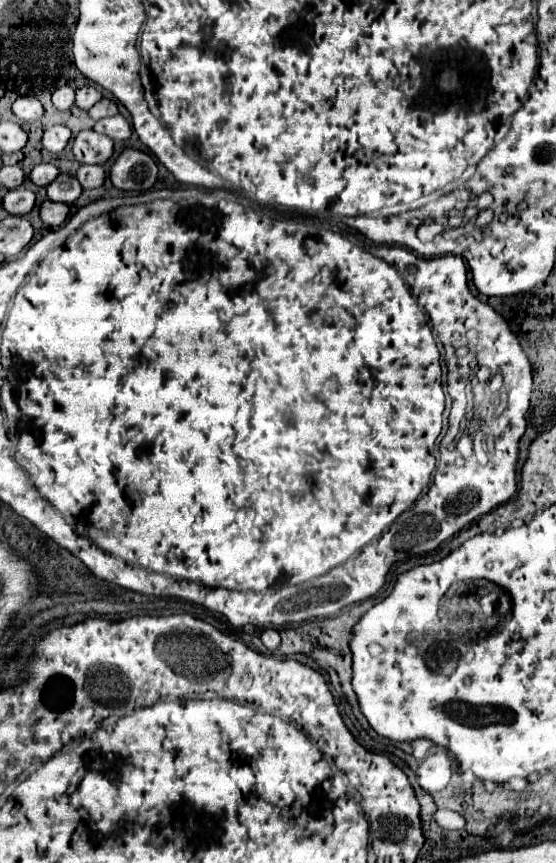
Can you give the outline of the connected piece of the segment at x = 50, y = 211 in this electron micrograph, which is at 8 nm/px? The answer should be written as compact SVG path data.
M44 200L40 206L40 218L48 226L60 226L66 220L68 212L70 212L68 204L60 204L60 202L52 202L52 200Z

